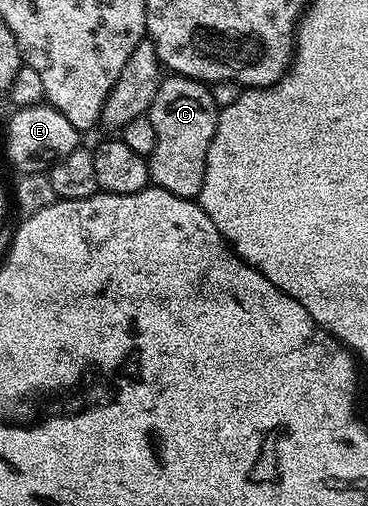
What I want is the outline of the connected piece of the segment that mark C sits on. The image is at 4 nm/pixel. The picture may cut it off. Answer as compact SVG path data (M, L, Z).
M181 76L163 77L148 111L156 132L156 148L152 148L148 156L153 185L181 198L197 199L204 184L208 148L216 132L218 112L213 92L207 83Z

